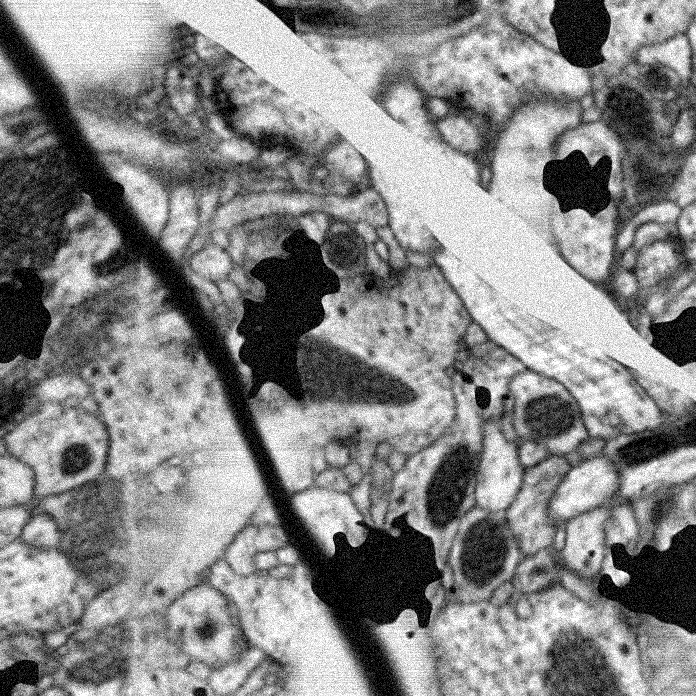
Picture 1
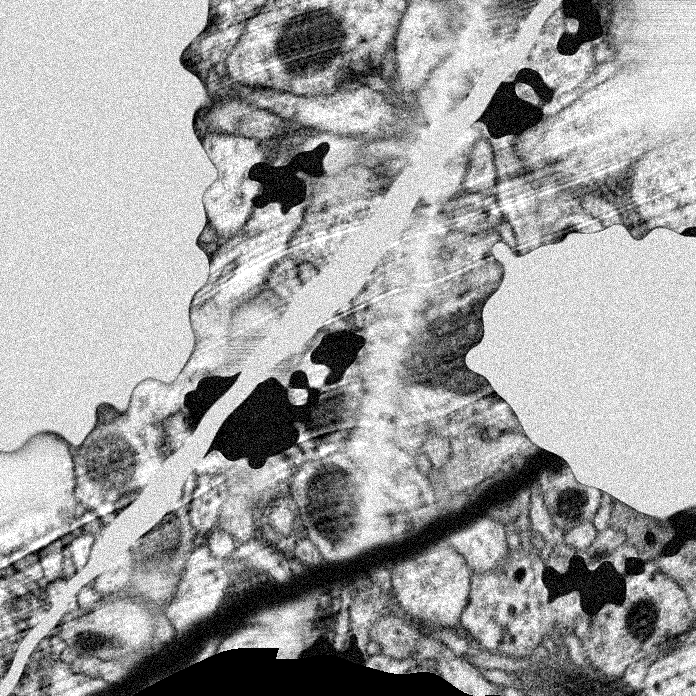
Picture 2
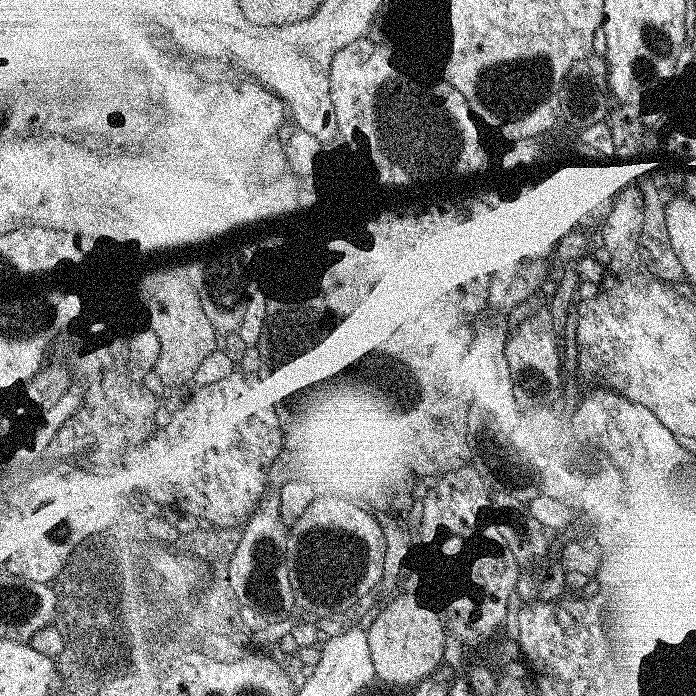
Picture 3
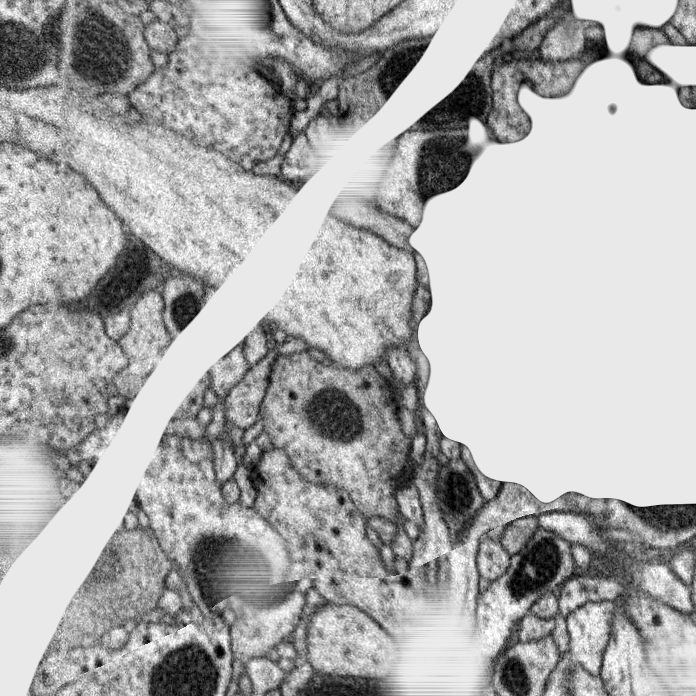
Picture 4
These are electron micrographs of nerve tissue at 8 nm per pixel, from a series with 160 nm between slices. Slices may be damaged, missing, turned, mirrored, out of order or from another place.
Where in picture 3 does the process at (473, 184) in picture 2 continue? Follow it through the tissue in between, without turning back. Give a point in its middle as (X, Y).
(281, 199)

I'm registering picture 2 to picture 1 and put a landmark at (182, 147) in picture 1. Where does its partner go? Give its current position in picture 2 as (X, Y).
(607, 109)

